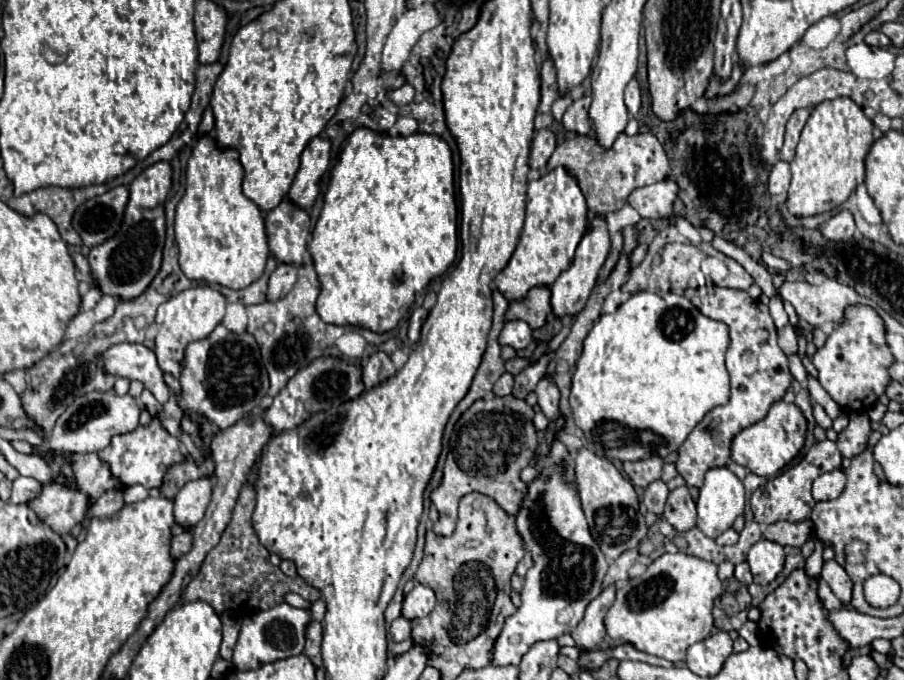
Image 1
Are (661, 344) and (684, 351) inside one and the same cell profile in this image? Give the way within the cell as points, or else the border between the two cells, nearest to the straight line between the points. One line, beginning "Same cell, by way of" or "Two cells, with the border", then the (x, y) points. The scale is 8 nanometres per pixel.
Same cell, by way of (672, 348)

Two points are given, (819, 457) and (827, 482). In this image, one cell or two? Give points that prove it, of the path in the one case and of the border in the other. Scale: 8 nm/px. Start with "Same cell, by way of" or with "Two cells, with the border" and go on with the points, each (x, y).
Two cells, with the border (817, 502), (811, 494), (813, 482), (822, 473), (840, 468), (843, 458)

